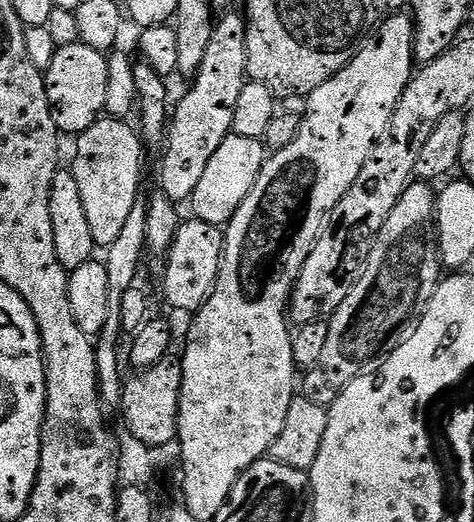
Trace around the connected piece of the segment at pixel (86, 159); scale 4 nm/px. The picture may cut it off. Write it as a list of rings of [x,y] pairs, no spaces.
[[[104,116],[84,133],[78,134],[75,162],[69,165],[81,191],[81,203],[89,218],[96,246],[106,247],[121,236],[133,203],[141,196],[139,184],[143,181],[143,149],[145,142],[135,129],[123,119]]]

